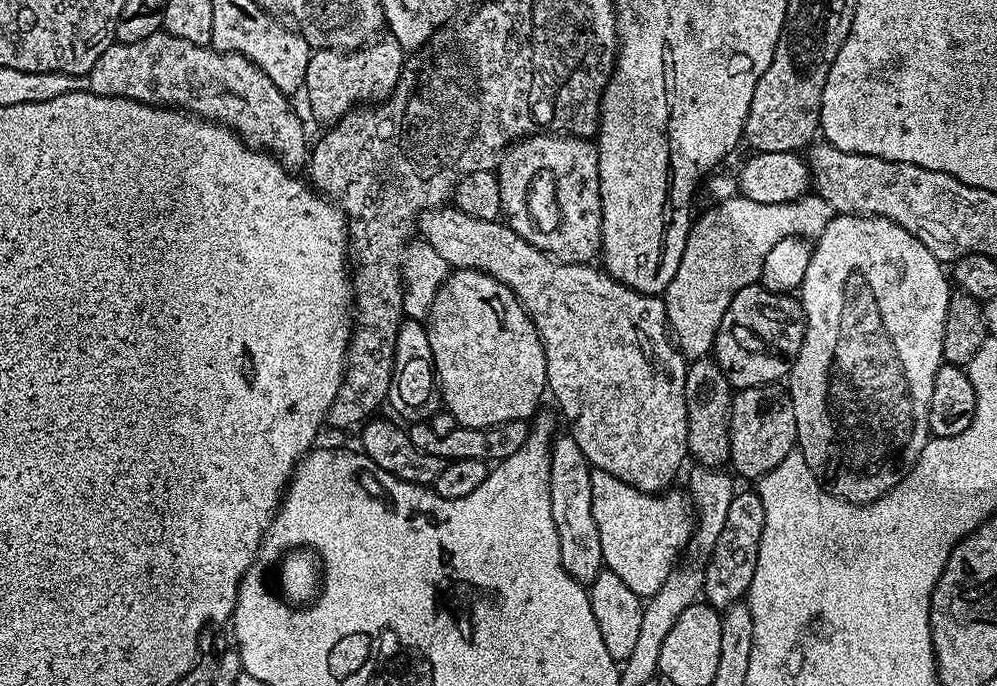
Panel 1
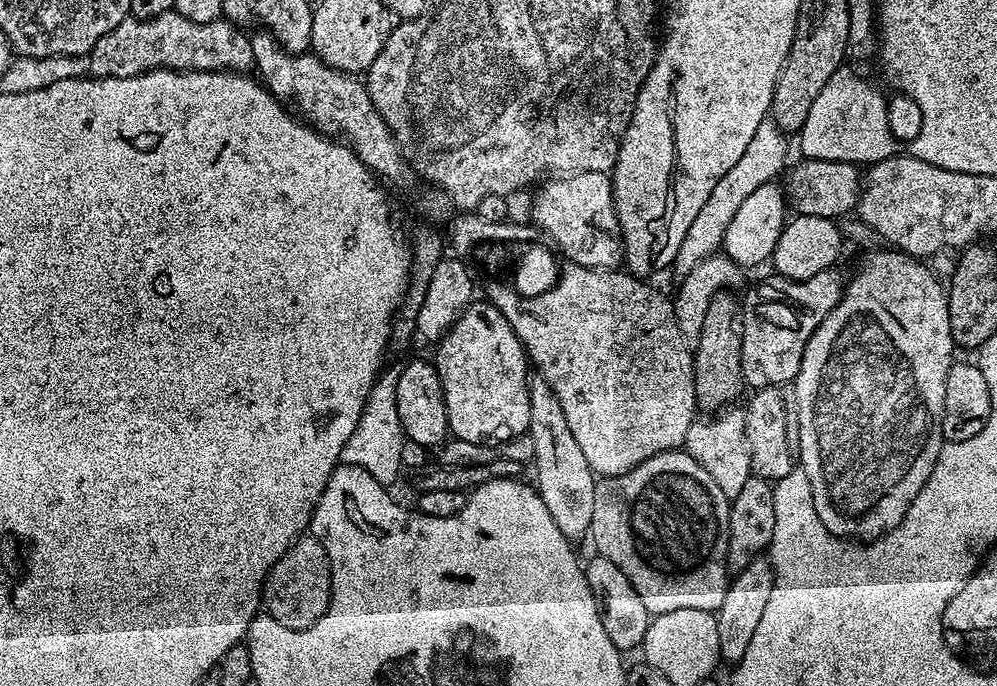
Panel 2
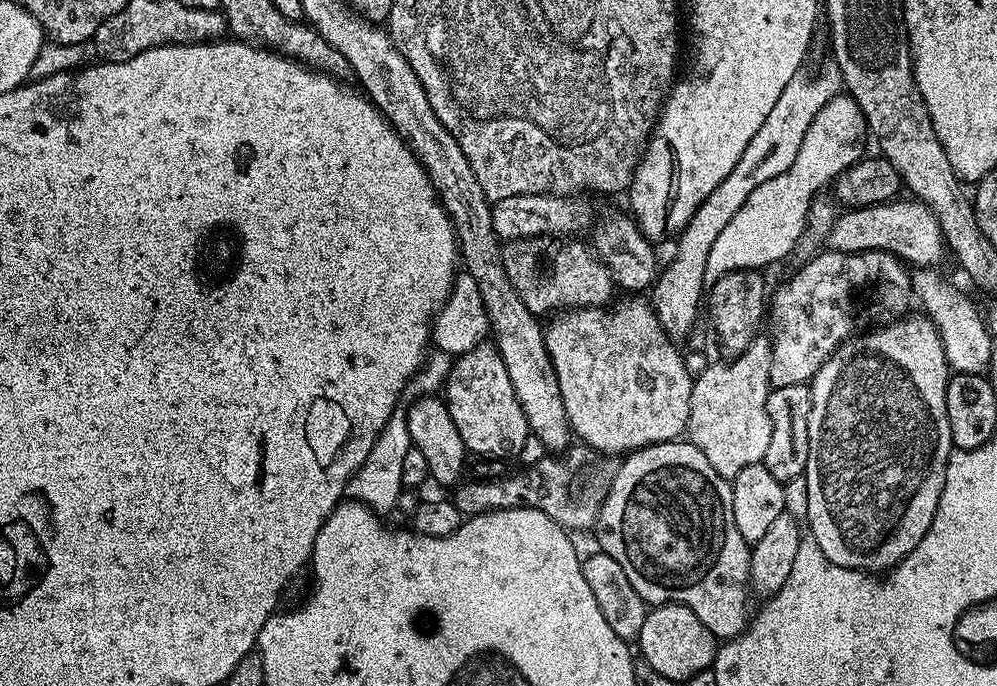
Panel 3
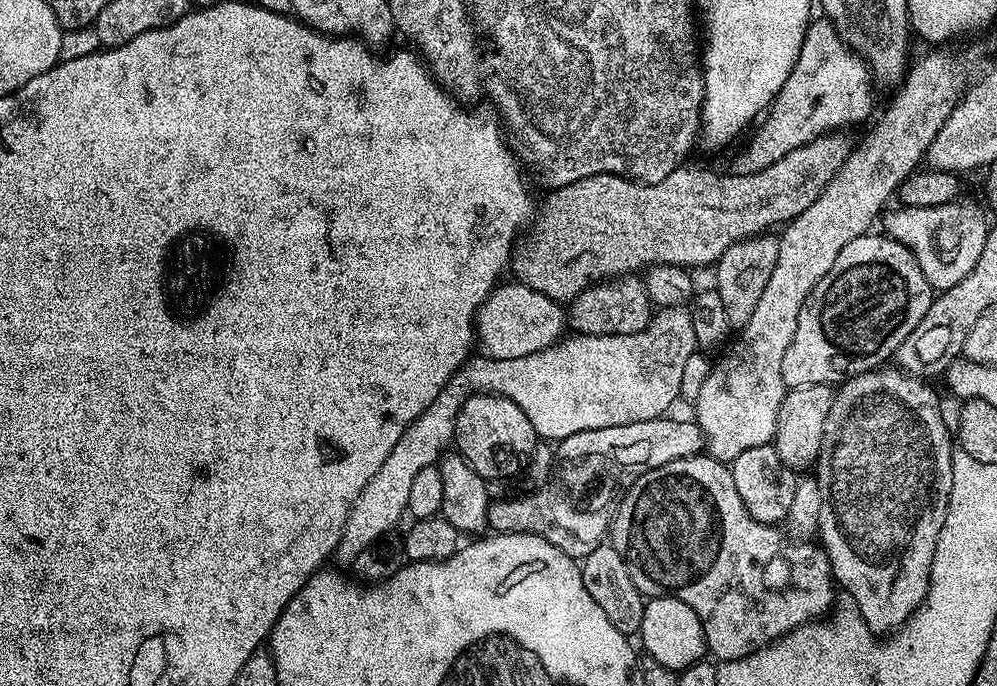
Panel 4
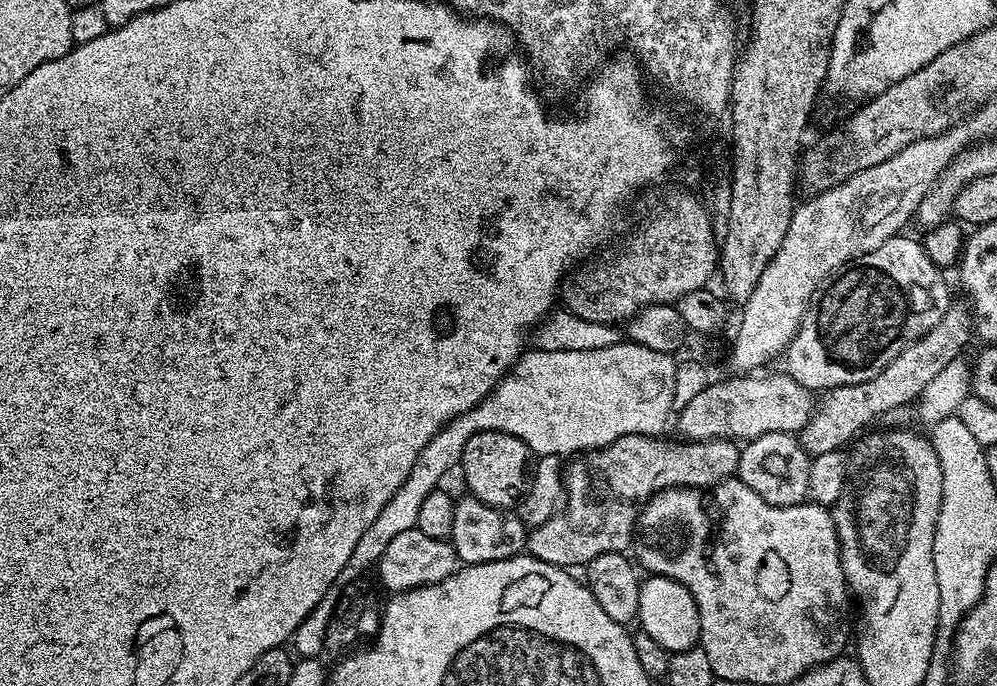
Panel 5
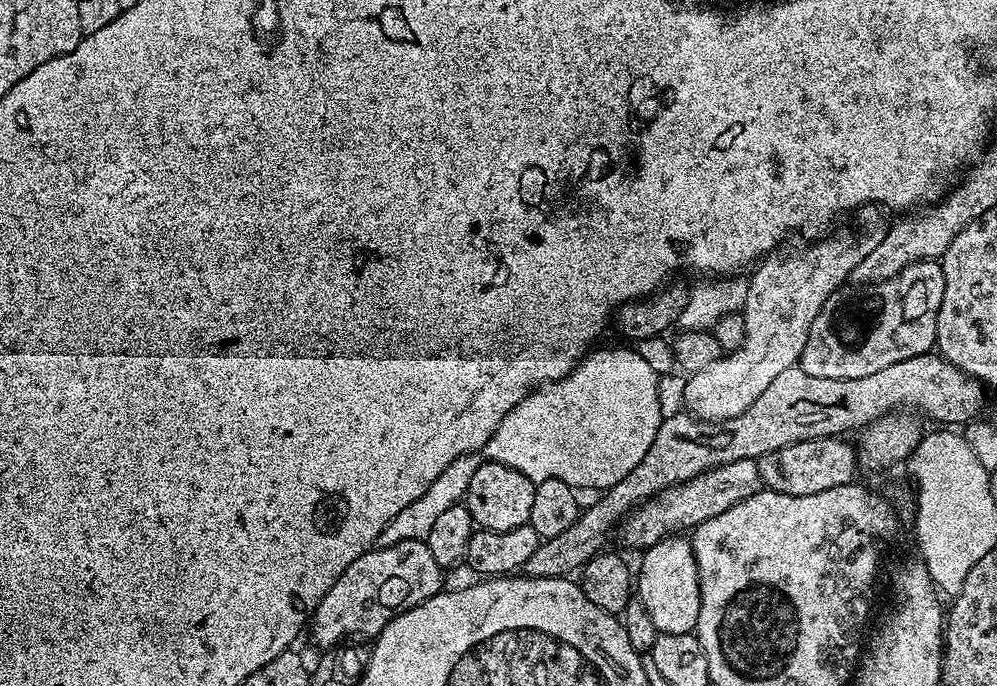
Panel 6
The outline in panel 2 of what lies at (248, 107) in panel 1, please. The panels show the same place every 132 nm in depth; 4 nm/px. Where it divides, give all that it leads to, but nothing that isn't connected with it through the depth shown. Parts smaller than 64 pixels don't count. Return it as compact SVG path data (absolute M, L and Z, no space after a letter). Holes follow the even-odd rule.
M175 10L149 20L129 18L118 22L110 34L102 34L102 38L94 42L87 57L89 73L106 78L130 78L156 68L244 74L253 67L250 36L243 27L223 18L214 22L190 22L190 18L182 18Z

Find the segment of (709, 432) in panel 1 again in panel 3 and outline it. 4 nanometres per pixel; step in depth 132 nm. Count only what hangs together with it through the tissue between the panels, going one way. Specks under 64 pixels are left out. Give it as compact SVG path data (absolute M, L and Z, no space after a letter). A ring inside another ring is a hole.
M747 268L727 272L711 281L710 291L706 296L706 312L712 315L711 331L714 333L714 340L720 343L721 350L725 352L725 357L742 354L742 350L746 350L746 346L750 346L752 339L761 331L760 323L763 322L764 316L766 320L764 275L763 271Z

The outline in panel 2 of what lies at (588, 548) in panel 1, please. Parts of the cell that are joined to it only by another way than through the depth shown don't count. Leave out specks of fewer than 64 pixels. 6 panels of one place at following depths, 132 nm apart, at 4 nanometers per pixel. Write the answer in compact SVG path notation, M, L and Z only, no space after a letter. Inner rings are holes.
M536 378L529 383L530 422L527 436L534 438L534 454L532 460L536 464L536 480L534 487L539 492L542 502L546 502L546 510L550 510L550 518L558 530L562 530L565 538L573 542L587 537L592 531L594 518L594 490L597 477L592 471L590 462L582 455L582 449L574 439L574 433L566 422L566 413L558 403L558 394L550 390L544 379Z

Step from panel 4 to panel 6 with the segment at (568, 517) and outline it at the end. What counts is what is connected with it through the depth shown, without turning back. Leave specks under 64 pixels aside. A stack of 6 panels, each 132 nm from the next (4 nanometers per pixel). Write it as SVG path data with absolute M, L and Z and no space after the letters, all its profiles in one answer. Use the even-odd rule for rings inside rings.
M739 460L717 468L708 468L693 480L675 484L673 488L667 488L657 496L651 496L649 500L629 512L619 525L618 536L620 532L621 538L630 547L643 550L654 546L670 534L684 534L697 528L702 522L706 522L706 518L716 518L718 514L730 510L730 506L758 494L763 488L764 483L755 460Z

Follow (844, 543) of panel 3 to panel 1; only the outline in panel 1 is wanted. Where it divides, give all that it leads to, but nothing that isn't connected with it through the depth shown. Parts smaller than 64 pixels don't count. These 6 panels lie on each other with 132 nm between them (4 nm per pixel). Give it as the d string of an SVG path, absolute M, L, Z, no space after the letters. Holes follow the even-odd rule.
M836 214L833 215L831 222L826 226L826 230L822 230L822 234L816 237L811 245L812 257L809 260L809 266L806 268L805 277L798 289L798 303L804 310L804 341L800 347L798 358L792 364L792 371L786 377L786 387L788 389L788 397L792 399L794 406L794 422L796 423L796 442L798 450L806 458L806 462L810 466L810 470L820 479L821 485L827 488L832 495L837 496L840 500L845 500L851 504L873 504L878 498L882 498L894 486L898 486L898 482L902 482L904 475L909 472L918 462L918 458L922 454L922 450L927 446L930 439L930 398L934 398L934 378L938 374L940 365L945 363L944 351L942 350L942 338L944 337L944 327L946 326L946 306L948 305L948 297L950 295L950 280L942 269L941 261L936 259L934 254L930 254L930 250L926 250L926 246L914 234L910 234L901 224L895 224L893 220L887 220L885 216L862 216L859 214Z

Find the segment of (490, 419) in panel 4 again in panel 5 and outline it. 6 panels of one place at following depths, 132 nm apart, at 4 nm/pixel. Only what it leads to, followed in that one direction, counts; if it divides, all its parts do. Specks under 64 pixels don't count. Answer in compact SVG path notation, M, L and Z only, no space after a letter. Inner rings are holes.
M475 432L466 442L458 465L464 471L464 484L471 495L491 508L512 510L523 501L532 482L534 453L522 438L505 432Z

